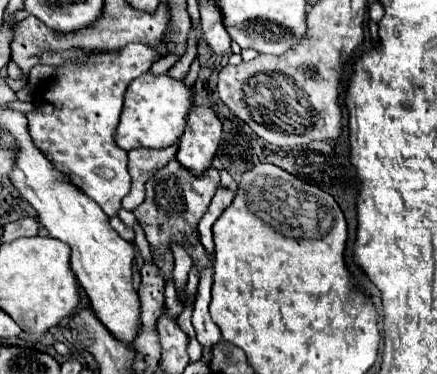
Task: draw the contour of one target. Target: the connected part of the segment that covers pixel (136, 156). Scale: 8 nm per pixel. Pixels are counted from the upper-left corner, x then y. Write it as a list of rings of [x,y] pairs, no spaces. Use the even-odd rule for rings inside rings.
[[[176,146],[162,148],[162,152],[150,152],[148,148],[136,148],[128,152],[128,174],[132,178],[132,186],[128,196],[122,200],[124,210],[134,210],[138,204],[142,204],[144,184],[174,156],[176,156]]]

